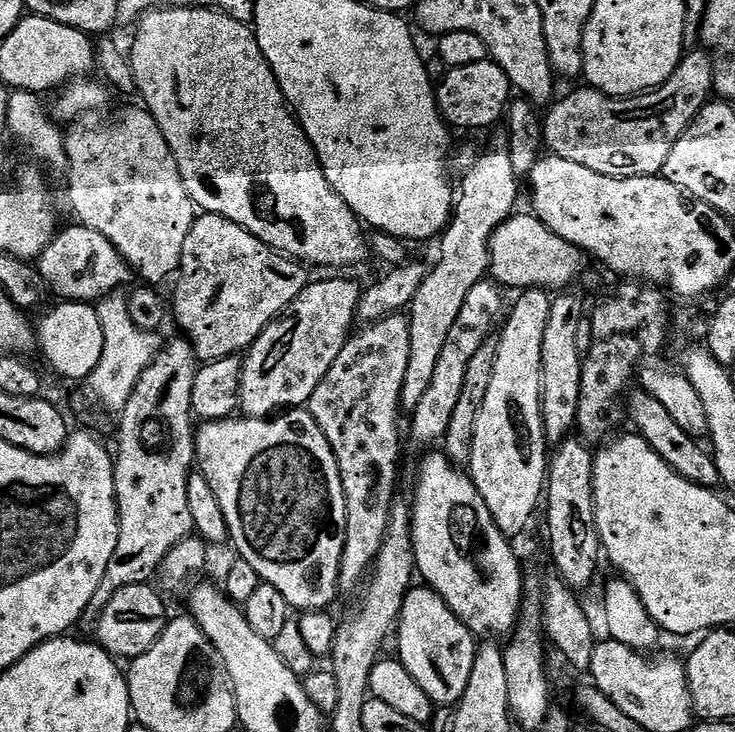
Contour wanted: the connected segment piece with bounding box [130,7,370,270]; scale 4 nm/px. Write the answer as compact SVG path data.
M158 7L145 12L135 25L136 37L132 40L130 61L133 76L136 79L136 91L142 101L143 107L158 122L158 130L162 130L162 138L170 146L174 158L178 162L178 170L182 174L182 182L186 182L186 190L190 198L194 198L197 209L212 212L216 216L226 218L238 226L242 226L254 238L271 246L274 251L281 253L305 265L317 264L320 268L336 268L332 270L348 270L355 264L360 264L364 259L369 259L370 244L364 240L365 225L359 216L346 206L344 199L330 186L326 174L320 169L320 159L316 157L314 146L310 138L306 138L304 127L296 119L293 111L288 106L278 82L274 78L274 70L266 62L262 50L256 41L255 31L247 23L235 20L231 14L222 12L217 8L167 8Z

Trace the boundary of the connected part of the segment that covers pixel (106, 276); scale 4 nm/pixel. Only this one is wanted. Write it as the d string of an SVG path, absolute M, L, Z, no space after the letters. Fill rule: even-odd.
M83 226L75 227L61 227L57 231L56 237L39 256L38 267L53 297L60 296L56 298L64 302L91 305L103 300L105 296L119 293L123 289L120 287L128 279L133 279L134 273L114 246L114 242L110 242L110 238L102 238L98 230L90 230Z

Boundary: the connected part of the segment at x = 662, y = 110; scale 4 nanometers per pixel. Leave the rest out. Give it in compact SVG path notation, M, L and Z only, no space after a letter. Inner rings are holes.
M689 51L681 56L680 65L677 66L674 74L670 74L666 83L639 96L627 98L607 96L606 93L597 92L591 86L583 86L584 88L570 93L569 96L561 95L560 104L553 103L542 120L545 149L553 156L570 162L578 162L578 166L586 166L586 170L594 170L598 174L607 176L617 176L619 180L635 176L661 175L666 166L666 158L670 158L670 152L674 150L678 138L686 134L694 118L714 96L712 83L716 66L713 57L707 51L699 51Z

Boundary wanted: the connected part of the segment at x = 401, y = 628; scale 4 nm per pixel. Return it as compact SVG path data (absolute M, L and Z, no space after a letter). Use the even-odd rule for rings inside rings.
M416 586L409 591L404 600L398 621L398 636L399 632L400 653L398 653L398 659L401 664L406 666L406 670L410 670L410 678L414 678L414 682L418 682L418 686L422 686L422 690L426 690L433 705L455 706L459 704L462 694L470 682L470 670L474 670L478 640L473 636L472 631L452 613L450 606L446 606L446 602L437 592L427 586Z

